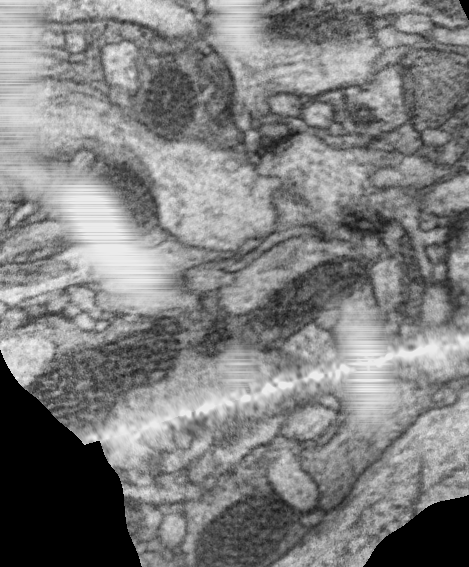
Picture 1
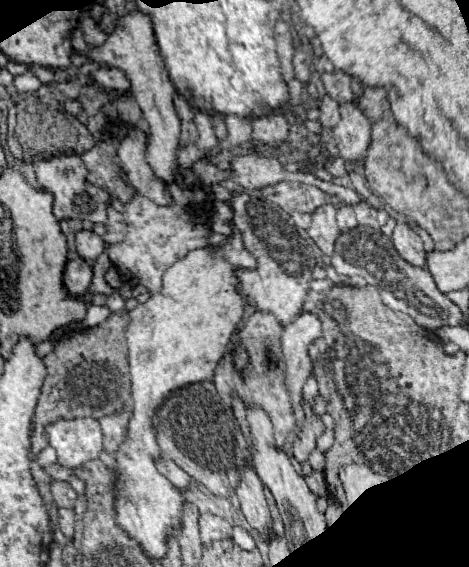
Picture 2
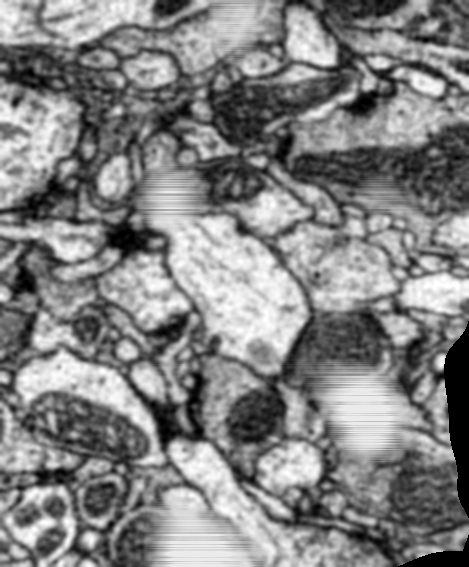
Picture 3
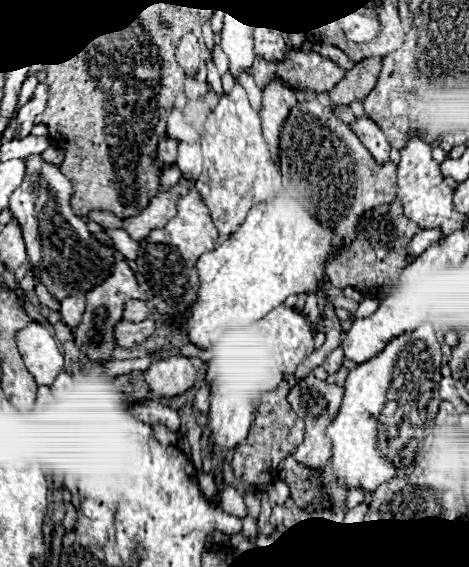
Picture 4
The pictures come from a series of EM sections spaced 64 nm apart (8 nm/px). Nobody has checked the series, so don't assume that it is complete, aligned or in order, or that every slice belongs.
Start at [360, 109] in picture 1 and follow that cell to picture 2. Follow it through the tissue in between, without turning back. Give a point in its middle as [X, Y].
[75, 198]

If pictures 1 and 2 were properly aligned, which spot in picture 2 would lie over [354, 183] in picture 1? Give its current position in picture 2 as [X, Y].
[163, 213]

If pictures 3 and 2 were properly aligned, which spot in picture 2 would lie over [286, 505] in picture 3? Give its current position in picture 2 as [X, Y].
[37, 454]

